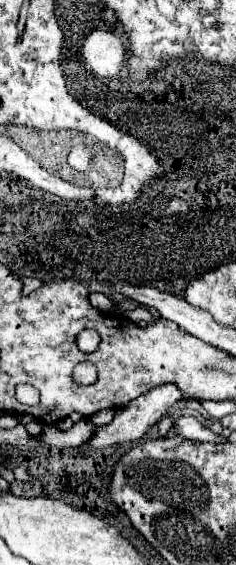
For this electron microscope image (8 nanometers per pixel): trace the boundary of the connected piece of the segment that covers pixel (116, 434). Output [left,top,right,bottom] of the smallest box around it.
[77,384,183,450]

